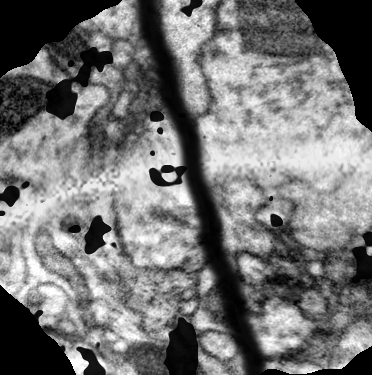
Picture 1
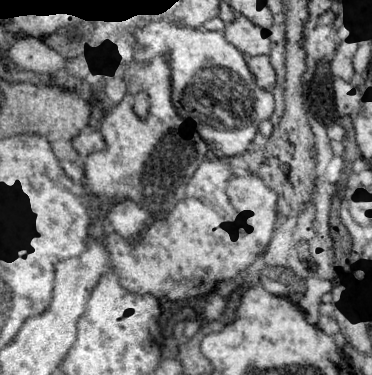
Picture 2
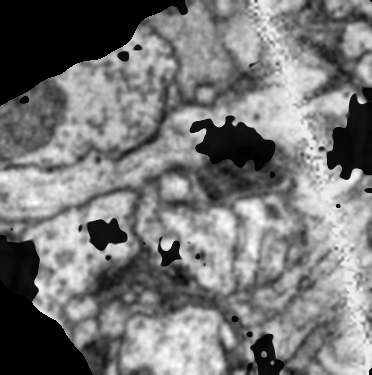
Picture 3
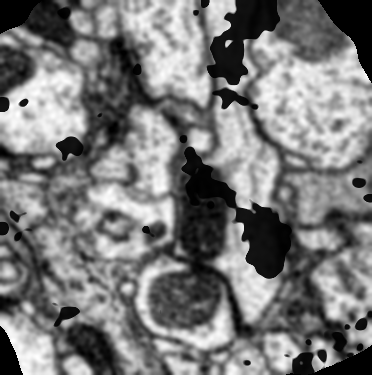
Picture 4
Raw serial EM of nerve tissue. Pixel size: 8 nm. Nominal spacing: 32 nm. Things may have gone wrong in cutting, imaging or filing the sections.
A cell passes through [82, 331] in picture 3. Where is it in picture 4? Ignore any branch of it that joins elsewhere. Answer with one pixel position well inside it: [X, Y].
[81, 23]

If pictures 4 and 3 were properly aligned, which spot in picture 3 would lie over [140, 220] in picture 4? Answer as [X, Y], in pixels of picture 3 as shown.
[265, 230]

